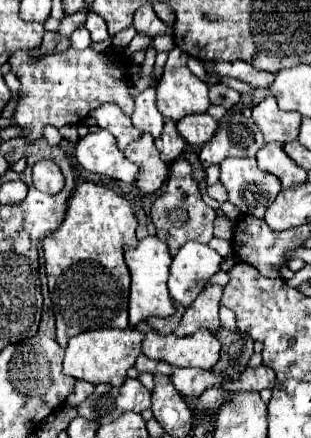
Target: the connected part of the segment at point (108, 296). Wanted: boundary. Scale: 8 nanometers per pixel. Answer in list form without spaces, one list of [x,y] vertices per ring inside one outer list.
[[[86,181],[72,191],[62,225],[42,241],[48,289],[56,315],[56,341],[62,347],[66,347],[70,337],[84,331],[128,327],[130,271],[122,249],[138,245],[134,235],[137,226],[130,203],[116,191]]]

